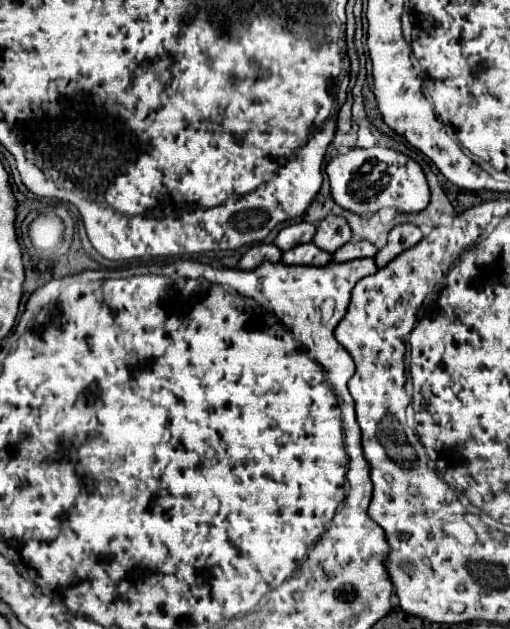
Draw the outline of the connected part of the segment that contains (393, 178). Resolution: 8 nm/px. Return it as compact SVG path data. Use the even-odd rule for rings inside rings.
M381 146L367 150L351 148L347 154L339 154L327 164L327 176L335 202L359 216L387 206L393 206L401 212L421 212L429 204L429 186L421 166L397 150Z

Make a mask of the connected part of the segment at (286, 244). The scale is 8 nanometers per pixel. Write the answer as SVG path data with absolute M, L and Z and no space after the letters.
M311 222L291 224L291 226L287 226L287 228L283 228L283 230L279 232L279 236L275 238L275 246L285 252L285 250L291 250L291 248L297 246L297 244L311 242L311 240L313 240L313 234L317 232L315 228L317 228L317 226L311 224Z

